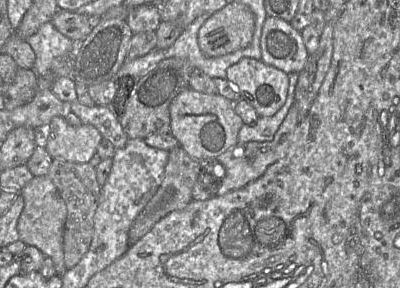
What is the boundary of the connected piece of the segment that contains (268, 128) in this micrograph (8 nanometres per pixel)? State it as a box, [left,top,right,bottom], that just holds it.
[238,73,298,143]

